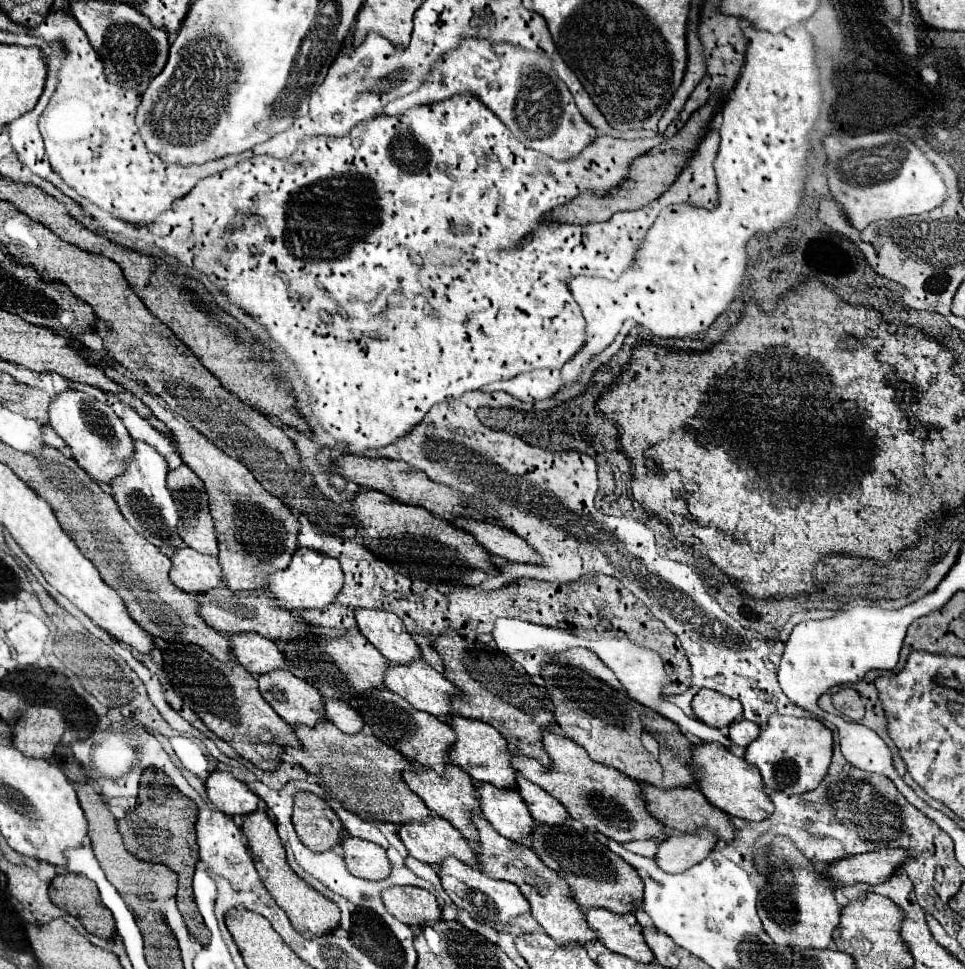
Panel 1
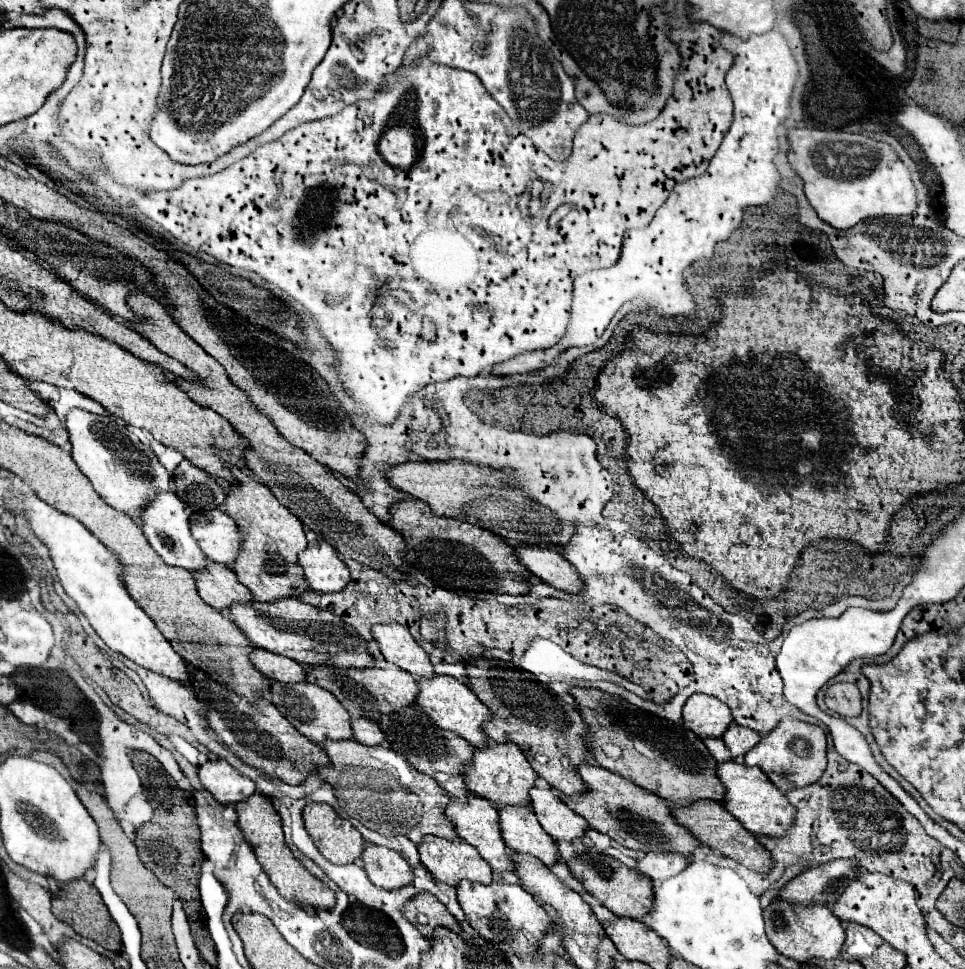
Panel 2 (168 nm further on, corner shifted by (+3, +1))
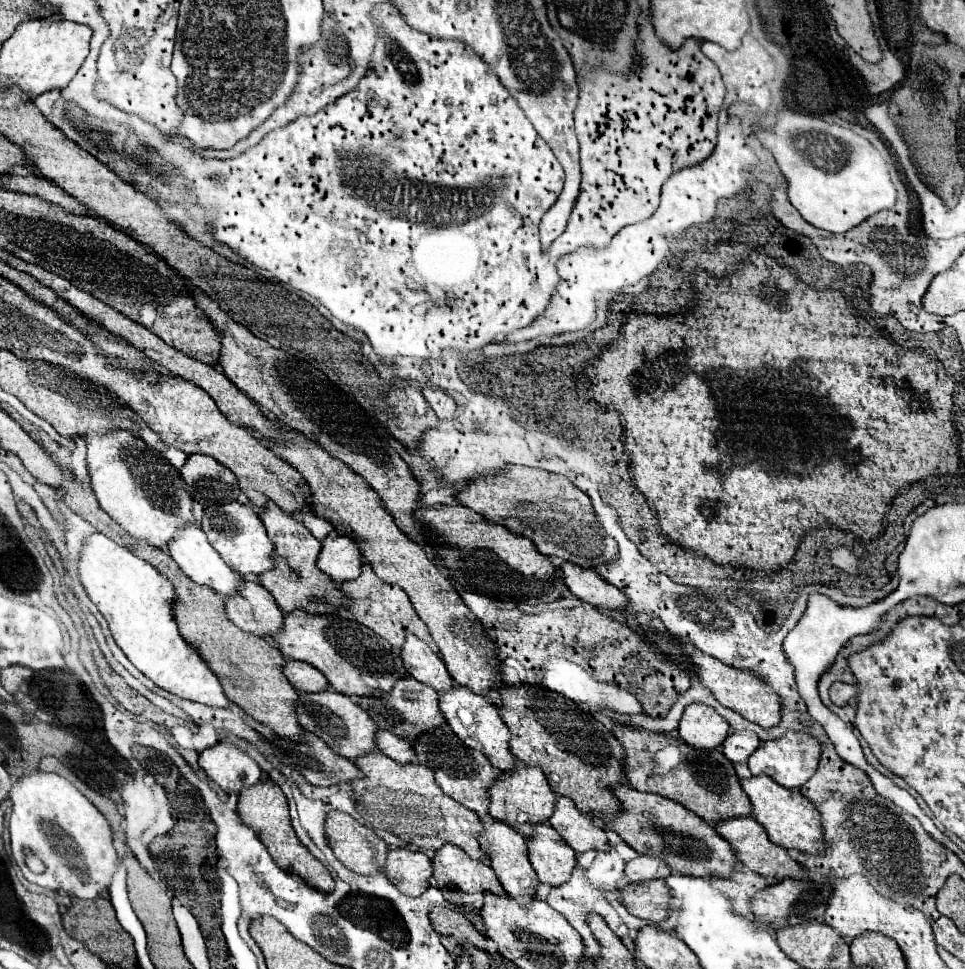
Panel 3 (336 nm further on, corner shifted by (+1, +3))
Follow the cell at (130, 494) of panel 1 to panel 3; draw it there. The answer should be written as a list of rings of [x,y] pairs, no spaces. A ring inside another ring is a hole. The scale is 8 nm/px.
[[[186,526],[186,530],[182,530],[182,534],[178,534],[178,538],[170,544],[170,556],[194,582],[212,588],[216,594],[220,594],[224,598],[234,596],[236,592],[240,592],[240,586],[244,584],[244,578],[240,574],[236,574],[220,558],[220,554],[210,546],[210,542],[206,540],[206,534],[202,532],[200,526]]]

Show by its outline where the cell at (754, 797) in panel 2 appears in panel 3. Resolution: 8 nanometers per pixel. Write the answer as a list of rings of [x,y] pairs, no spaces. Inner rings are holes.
[[[764,774],[740,780],[740,784],[748,794],[748,798],[752,800],[756,822],[764,826],[772,842],[776,842],[782,848],[792,848],[808,854],[822,854],[826,850],[820,814],[816,806],[800,794],[800,790],[786,790],[784,786],[778,786],[772,778],[766,778]]]

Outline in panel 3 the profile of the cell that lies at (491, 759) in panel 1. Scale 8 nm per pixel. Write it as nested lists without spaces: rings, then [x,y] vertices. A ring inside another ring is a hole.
[[[518,762],[512,772],[506,772],[504,776],[500,776],[490,786],[488,794],[490,794],[490,816],[498,822],[508,824],[510,828],[514,828],[524,838],[530,838],[534,834],[532,826],[548,822],[550,814],[554,812],[554,802],[556,802],[556,794],[550,790],[546,776],[540,772],[540,768],[526,766],[522,762]],[[520,816],[524,816],[524,824],[518,822]]]

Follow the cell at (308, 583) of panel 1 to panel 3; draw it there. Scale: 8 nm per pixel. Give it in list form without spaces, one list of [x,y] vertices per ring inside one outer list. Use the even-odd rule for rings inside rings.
[[[336,530],[332,532],[334,538],[328,536],[322,542],[322,554],[318,556],[318,566],[336,584],[342,584],[346,580],[358,578],[362,568],[362,552],[358,542],[354,542],[350,536],[342,536]]]

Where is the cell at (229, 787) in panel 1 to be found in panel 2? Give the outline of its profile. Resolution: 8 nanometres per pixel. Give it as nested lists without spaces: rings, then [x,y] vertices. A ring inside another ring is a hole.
[[[216,760],[206,762],[198,768],[202,786],[220,802],[220,804],[238,804],[250,798],[256,792],[256,786],[250,778],[238,774],[228,762]]]

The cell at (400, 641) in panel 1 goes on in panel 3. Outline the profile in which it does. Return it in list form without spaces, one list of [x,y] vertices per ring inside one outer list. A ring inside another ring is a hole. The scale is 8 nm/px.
[[[406,638],[406,646],[402,648],[402,660],[412,678],[434,688],[436,692],[444,692],[454,686],[444,660],[436,652],[432,652],[428,644],[424,644],[420,638]]]

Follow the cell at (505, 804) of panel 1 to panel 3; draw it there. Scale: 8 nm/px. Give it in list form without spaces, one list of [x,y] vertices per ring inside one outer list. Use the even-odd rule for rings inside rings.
[[[534,826],[534,836],[528,838],[526,844],[532,868],[542,884],[560,886],[570,878],[576,866],[576,854],[552,826]]]

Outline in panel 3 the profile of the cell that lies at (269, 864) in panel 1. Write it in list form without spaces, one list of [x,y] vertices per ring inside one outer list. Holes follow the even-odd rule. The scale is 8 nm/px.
[[[260,780],[254,786],[242,788],[238,794],[238,814],[240,814],[242,822],[246,822],[246,826],[250,826],[262,838],[262,844],[270,850],[270,854],[274,854],[274,860],[278,862],[278,866],[282,866],[286,870],[294,870],[296,876],[310,882],[310,886],[314,886],[322,892],[334,890],[334,880],[332,880],[328,868],[320,860],[316,860],[308,852],[308,848],[302,846],[302,842],[298,840],[298,836],[292,828],[290,814],[288,814],[288,800],[278,784],[274,784],[272,780]]]

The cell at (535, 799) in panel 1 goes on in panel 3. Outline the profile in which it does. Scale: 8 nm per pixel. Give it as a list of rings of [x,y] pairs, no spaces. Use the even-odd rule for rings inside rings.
[[[570,798],[556,800],[556,810],[548,822],[554,830],[558,830],[558,834],[572,846],[576,854],[582,854],[586,850],[610,850],[606,832],[582,812],[578,812]]]

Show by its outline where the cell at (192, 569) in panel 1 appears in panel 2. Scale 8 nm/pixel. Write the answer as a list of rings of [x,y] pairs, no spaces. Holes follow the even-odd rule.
[[[208,562],[202,570],[194,572],[196,590],[216,610],[226,610],[234,602],[252,602],[252,594],[242,588],[234,572],[218,562]]]

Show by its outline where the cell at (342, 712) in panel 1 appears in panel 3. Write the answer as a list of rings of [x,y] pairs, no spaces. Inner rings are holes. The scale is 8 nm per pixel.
[[[378,732],[378,748],[382,754],[394,758],[396,762],[400,764],[412,764],[416,762],[414,760],[414,748],[410,746],[408,740],[402,740],[400,736],[396,734],[390,734],[390,732]]]

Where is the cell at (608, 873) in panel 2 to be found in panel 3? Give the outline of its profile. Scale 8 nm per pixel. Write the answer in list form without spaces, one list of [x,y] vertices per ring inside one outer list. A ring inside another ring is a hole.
[[[664,880],[630,884],[622,890],[622,904],[630,914],[660,924],[670,912],[670,888]]]

